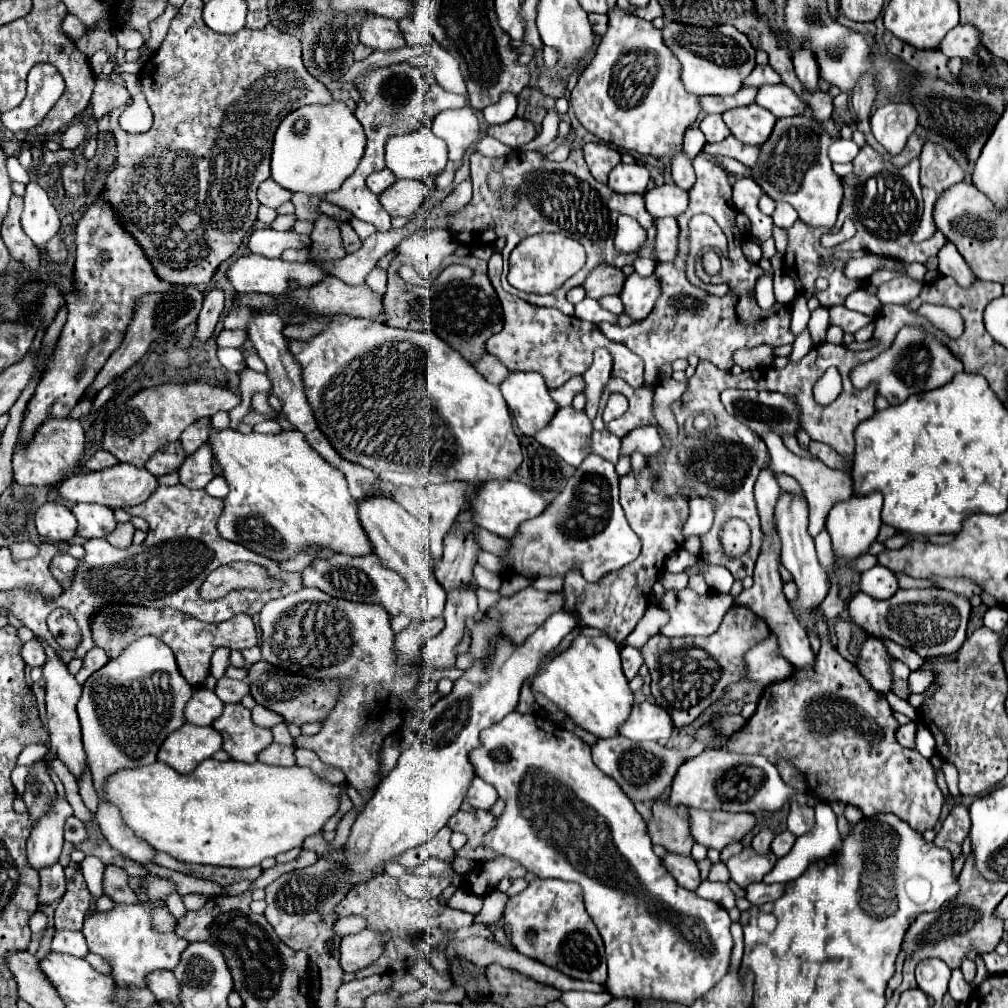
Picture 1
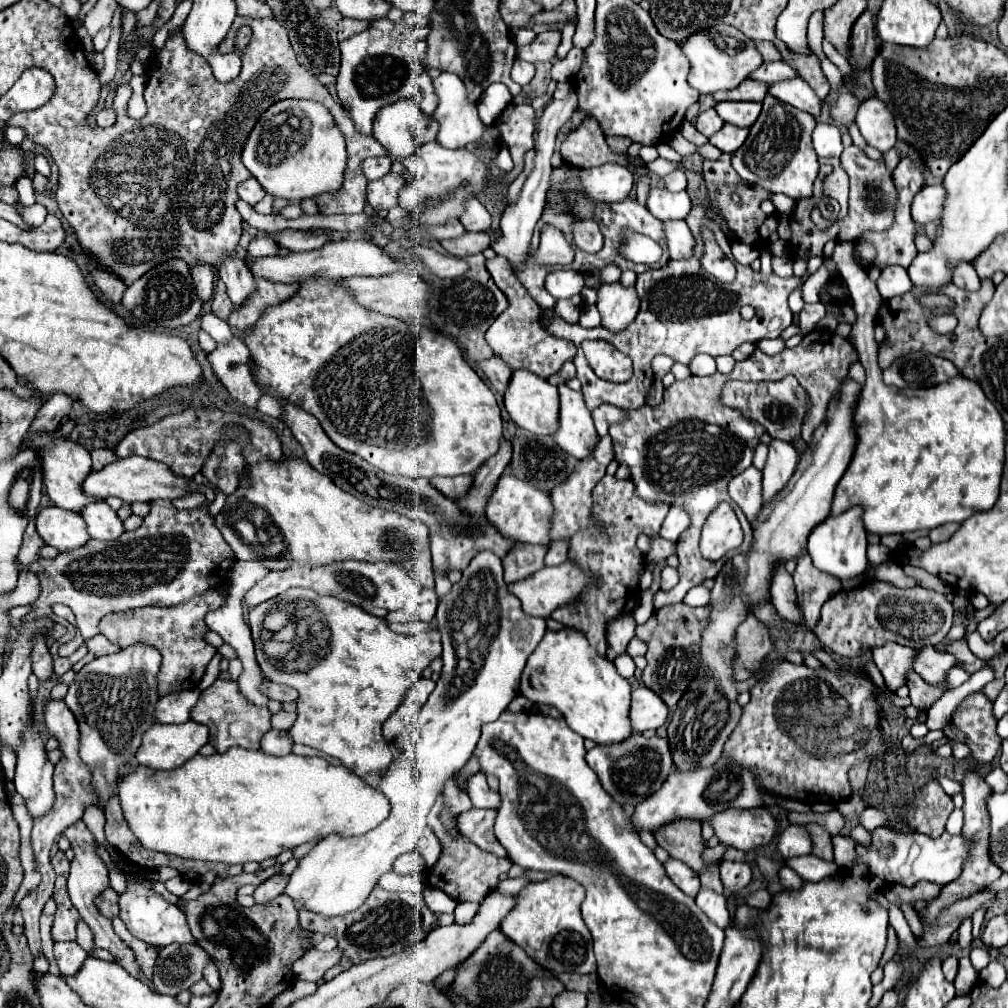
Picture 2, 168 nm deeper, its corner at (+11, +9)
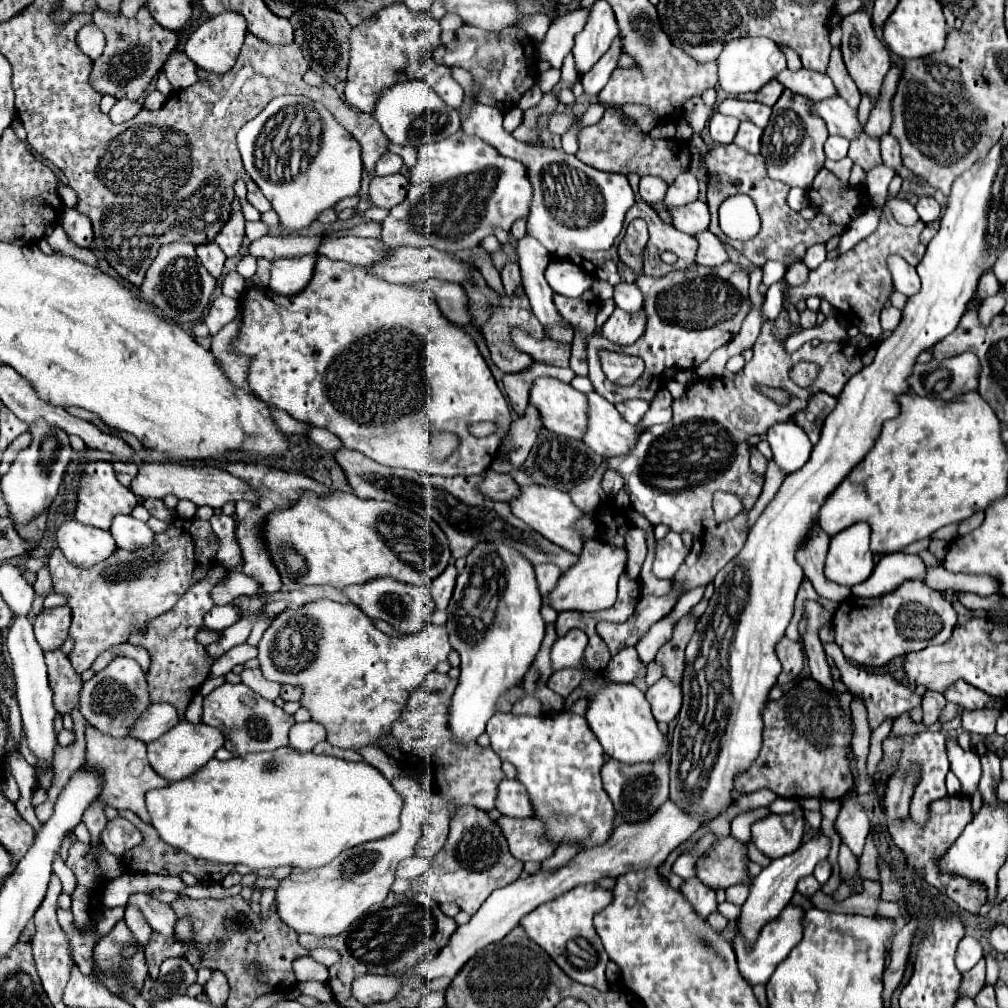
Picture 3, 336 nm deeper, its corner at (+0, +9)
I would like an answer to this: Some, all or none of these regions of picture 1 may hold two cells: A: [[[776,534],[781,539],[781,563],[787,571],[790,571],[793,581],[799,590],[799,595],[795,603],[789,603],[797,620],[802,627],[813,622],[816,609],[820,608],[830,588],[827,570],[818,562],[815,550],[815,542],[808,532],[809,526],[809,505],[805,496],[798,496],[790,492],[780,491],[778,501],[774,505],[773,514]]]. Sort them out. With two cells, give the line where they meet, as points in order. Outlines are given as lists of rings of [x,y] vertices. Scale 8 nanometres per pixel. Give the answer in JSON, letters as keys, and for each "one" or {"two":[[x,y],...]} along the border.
{"A":"one"}

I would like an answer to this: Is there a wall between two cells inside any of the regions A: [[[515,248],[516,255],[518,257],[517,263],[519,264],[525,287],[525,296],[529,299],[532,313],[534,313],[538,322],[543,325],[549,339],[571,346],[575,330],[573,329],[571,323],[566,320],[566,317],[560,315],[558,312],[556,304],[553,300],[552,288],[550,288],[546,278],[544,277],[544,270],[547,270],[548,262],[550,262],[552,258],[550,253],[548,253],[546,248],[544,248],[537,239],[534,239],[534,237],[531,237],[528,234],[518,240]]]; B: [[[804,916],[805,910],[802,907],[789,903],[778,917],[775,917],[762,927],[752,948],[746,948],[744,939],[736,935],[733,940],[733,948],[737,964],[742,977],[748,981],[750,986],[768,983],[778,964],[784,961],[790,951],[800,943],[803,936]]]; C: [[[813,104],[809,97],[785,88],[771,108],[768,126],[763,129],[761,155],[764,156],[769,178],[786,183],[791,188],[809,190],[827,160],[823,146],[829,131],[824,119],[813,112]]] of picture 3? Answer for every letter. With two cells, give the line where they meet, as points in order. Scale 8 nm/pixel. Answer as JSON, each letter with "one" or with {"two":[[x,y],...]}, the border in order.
{"A":"one","B":"one","C":"one"}

